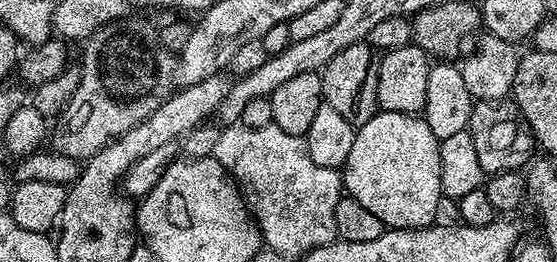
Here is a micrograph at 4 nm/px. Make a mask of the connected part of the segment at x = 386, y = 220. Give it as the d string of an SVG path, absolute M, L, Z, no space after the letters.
M379 111L377 116L361 125L354 133L352 154L344 165L344 188L360 206L376 214L386 228L429 228L437 218L437 204L443 198L440 186L440 141L421 115Z

